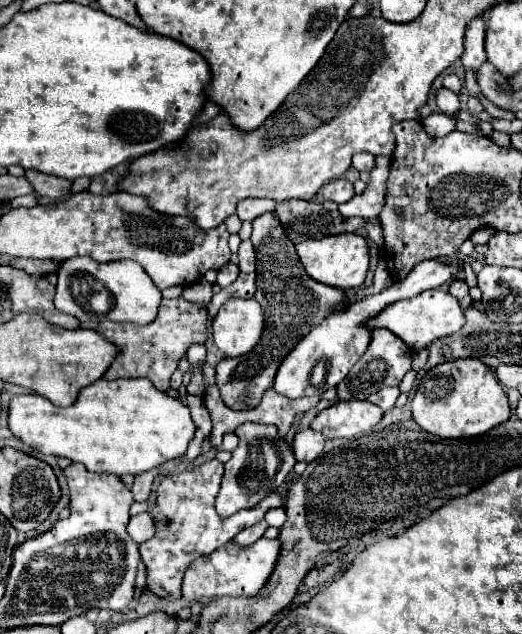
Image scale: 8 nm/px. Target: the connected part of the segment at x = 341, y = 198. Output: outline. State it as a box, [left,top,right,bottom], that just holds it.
[322,179,354,203]

